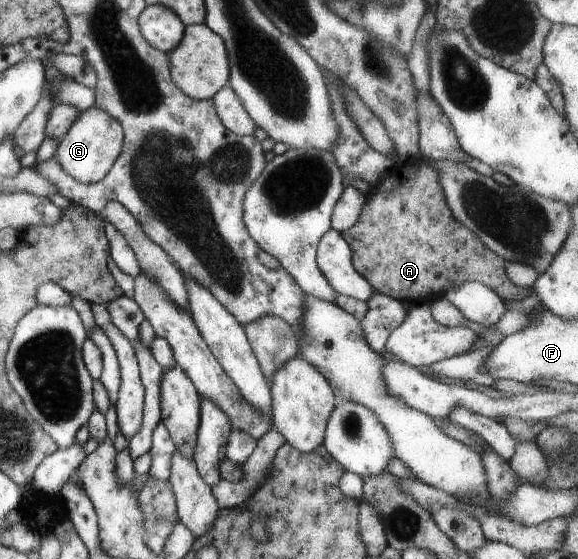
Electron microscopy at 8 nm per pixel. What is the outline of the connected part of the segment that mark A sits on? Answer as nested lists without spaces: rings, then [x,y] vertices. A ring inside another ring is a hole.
[[[410,159],[388,169],[384,179],[367,194],[358,219],[347,230],[341,231],[341,236],[348,244],[350,261],[357,273],[375,291],[403,302],[429,302],[440,297],[440,293],[448,287],[456,287],[466,281],[486,285],[503,301],[520,301],[533,290],[531,287],[514,285],[506,275],[504,260],[484,247],[480,239],[452,215],[444,199],[444,190],[438,183],[438,171],[420,160]]]

